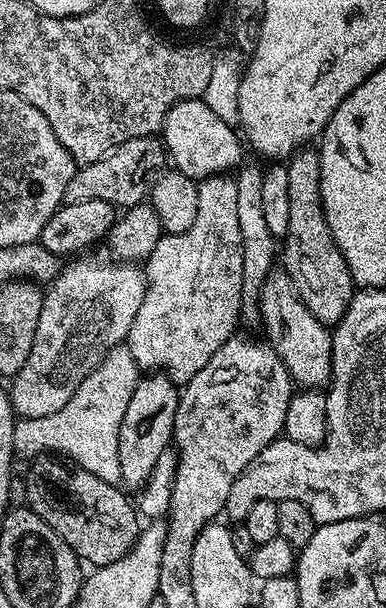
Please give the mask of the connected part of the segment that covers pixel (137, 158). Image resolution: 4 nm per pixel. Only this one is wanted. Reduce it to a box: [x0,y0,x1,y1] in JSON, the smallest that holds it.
[65,137,168,209]

